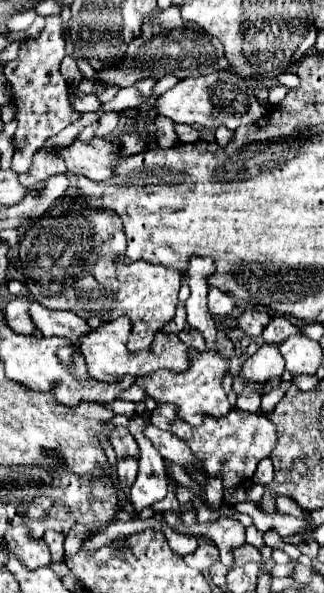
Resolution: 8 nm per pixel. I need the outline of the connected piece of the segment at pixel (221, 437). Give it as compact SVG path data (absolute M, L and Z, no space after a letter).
M231 410L225 418L209 418L199 428L191 428L191 432L179 432L179 438L187 440L195 456L205 462L209 474L217 474L223 478L223 486L231 488L235 484L243 484L245 480L253 478L257 464L267 458L277 442L275 426L261 414L247 414L241 410Z

